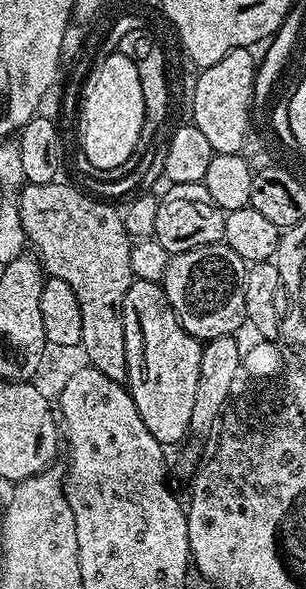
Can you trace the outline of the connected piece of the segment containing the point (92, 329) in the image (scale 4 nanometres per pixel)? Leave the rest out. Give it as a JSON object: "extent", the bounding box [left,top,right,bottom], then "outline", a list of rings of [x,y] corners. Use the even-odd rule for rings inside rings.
{"extent":[19,184,134,383],"outline":[[[26,184],[21,191],[19,211],[27,244],[34,250],[45,274],[54,279],[62,279],[62,283],[67,283],[70,291],[74,291],[74,299],[78,299],[78,307],[82,311],[82,339],[79,348],[84,349],[85,355],[88,356],[87,364],[102,371],[106,379],[124,383],[128,380],[128,368],[122,303],[126,299],[126,291],[130,291],[130,283],[134,280],[130,267],[130,251],[134,241],[124,226],[121,210],[115,204],[95,198],[75,184],[60,184]]]}

